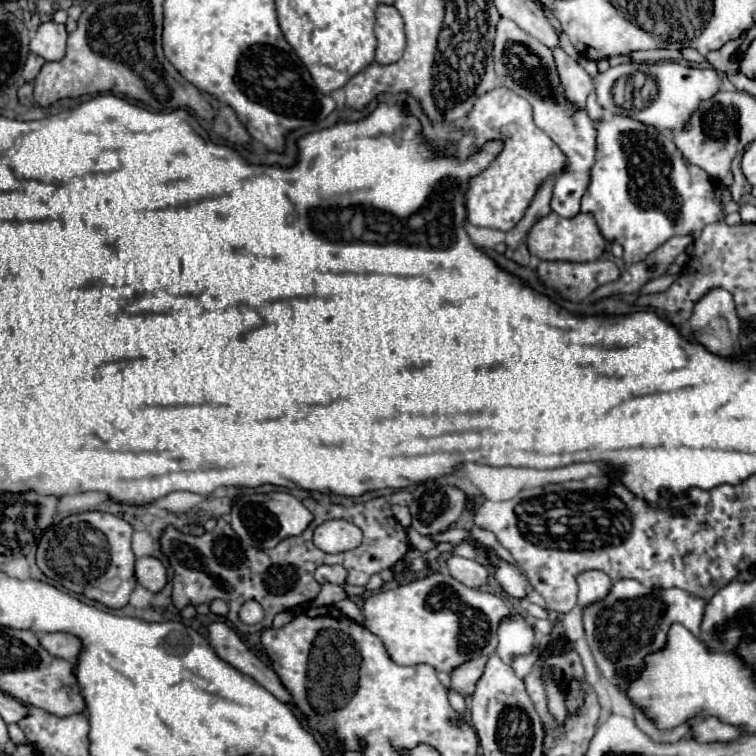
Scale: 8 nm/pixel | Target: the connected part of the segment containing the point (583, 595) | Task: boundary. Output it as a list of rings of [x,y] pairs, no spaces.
[[[590,570],[590,572],[582,572],[578,576],[578,608],[584,610],[594,602],[600,602],[608,596],[610,588],[612,588],[612,580],[598,570]]]

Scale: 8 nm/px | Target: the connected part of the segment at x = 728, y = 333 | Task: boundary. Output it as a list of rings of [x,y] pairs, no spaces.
[[[712,288],[694,304],[692,320],[686,330],[696,342],[704,344],[710,352],[716,352],[722,356],[740,356],[740,344],[738,344],[740,318],[736,316],[732,294],[724,288]]]

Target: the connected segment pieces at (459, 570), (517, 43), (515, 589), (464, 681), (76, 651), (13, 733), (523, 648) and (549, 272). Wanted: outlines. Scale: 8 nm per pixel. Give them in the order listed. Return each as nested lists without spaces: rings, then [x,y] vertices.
[[[450,556],[446,564],[450,570],[450,576],[470,588],[480,588],[488,582],[488,570],[476,560],[468,560],[462,556]]]
[[[502,18],[496,28],[494,64],[496,64],[498,86],[504,86],[516,92],[518,96],[526,98],[534,108],[536,126],[542,128],[568,156],[568,170],[554,184],[550,208],[564,218],[572,218],[574,214],[580,212],[582,190],[586,190],[586,182],[590,180],[590,166],[594,164],[594,150],[596,150],[594,122],[590,120],[586,110],[578,108],[564,96],[552,50],[506,18]]]
[[[486,548],[486,550],[488,550],[488,560],[494,564],[494,578],[502,586],[502,590],[512,598],[524,600],[528,592],[528,578],[522,572],[522,568],[502,560],[500,556],[496,556],[492,548]]]
[[[480,656],[476,660],[468,660],[460,666],[456,666],[452,672],[450,672],[450,678],[452,678],[452,688],[460,694],[460,696],[470,696],[474,694],[474,688],[476,688],[476,682],[478,678],[482,676],[482,670],[484,670],[484,664],[486,664],[486,656]]]
[[[68,632],[44,634],[40,636],[40,642],[42,646],[46,646],[46,650],[50,650],[50,654],[58,654],[60,658],[66,658],[66,660],[78,660],[82,652],[80,638]]]
[[[10,724],[8,727],[8,734],[14,746],[24,746],[24,744],[28,744],[28,740],[26,740],[26,736],[24,736],[24,732],[20,730],[18,724]]]
[[[520,614],[506,616],[498,626],[498,648],[496,654],[502,662],[512,664],[516,656],[530,654],[536,648],[534,628]]]
[[[542,260],[538,264],[540,280],[558,290],[562,298],[578,300],[582,292],[582,300],[590,296],[598,286],[614,282],[620,276],[620,270],[610,260],[594,260],[594,262],[548,262]]]

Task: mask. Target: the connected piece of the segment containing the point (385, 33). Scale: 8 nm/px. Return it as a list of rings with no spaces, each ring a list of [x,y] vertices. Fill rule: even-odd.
[[[378,4],[374,34],[376,34],[376,40],[378,40],[376,62],[378,64],[396,62],[404,52],[406,36],[404,36],[402,16],[398,14],[398,10],[394,6]]]

